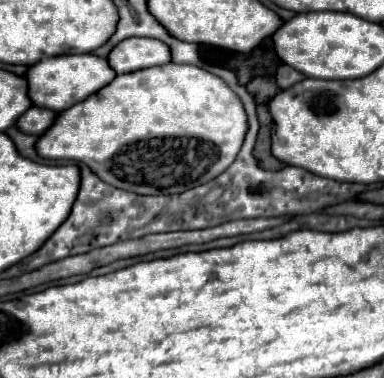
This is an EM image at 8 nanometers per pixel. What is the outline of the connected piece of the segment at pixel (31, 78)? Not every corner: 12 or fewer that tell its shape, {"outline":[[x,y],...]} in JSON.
{"outline":[[97,55],[43,57],[29,99],[61,113],[115,77]]}

